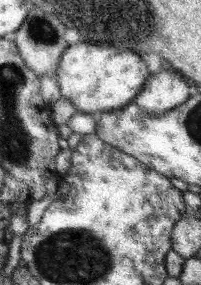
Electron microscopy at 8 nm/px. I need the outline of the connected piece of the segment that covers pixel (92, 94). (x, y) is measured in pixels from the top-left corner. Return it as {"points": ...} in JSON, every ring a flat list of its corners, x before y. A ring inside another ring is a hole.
{"points":[[81,41,78,44,69,45,58,66,56,66,56,82,58,87,60,87,61,95,64,99,72,101,74,107,76,107,77,112,82,112,86,114,92,114,99,111,108,112,124,108,128,104,132,103,136,94,140,92,140,88,144,86,146,78,150,75,150,70,146,62,142,60,140,54,132,52,130,49,118,50,114,46,104,46,104,44,86,44,86,42]]}

